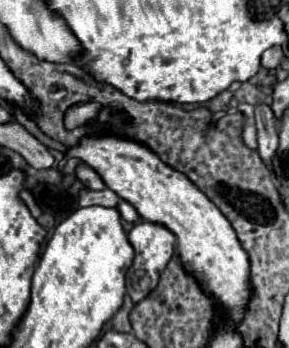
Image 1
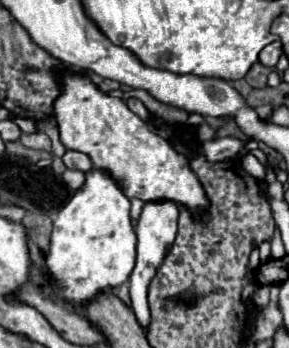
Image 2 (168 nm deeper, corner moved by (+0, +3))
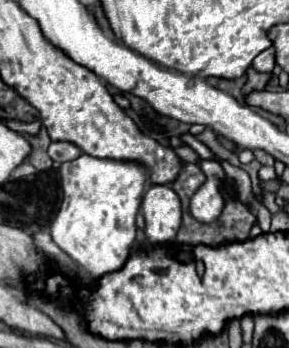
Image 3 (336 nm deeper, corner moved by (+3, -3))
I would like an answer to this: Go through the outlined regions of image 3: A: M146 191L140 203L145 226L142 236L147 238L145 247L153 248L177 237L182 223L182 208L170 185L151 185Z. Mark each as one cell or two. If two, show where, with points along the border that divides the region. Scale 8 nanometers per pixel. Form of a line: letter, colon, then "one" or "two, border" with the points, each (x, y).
A: one

